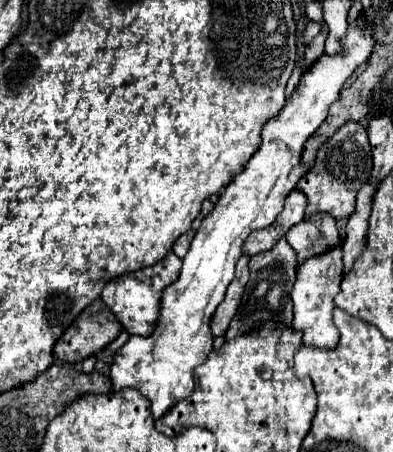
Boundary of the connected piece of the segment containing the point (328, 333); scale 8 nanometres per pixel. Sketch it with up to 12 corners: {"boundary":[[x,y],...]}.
{"boundary":[[342,250],[298,266],[294,332],[302,344],[332,350]]}

